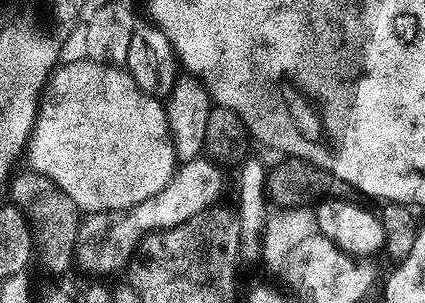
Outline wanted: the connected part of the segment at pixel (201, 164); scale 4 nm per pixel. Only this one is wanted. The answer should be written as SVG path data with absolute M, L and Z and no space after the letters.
M197 157L182 163L168 185L164 185L160 193L148 197L148 201L140 201L140 205L132 205L127 211L96 211L87 214L79 225L75 253L77 266L94 273L121 272L143 236L152 231L175 227L189 218L210 211L222 195L222 171L223 168L209 158Z

